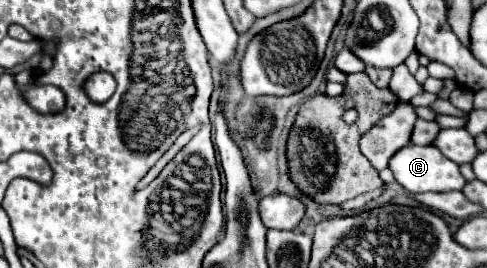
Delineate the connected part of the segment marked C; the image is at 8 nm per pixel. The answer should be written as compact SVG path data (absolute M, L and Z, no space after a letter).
M404 146L390 158L388 168L394 172L396 182L408 192L454 192L462 190L466 182L458 164L448 160L436 146Z

